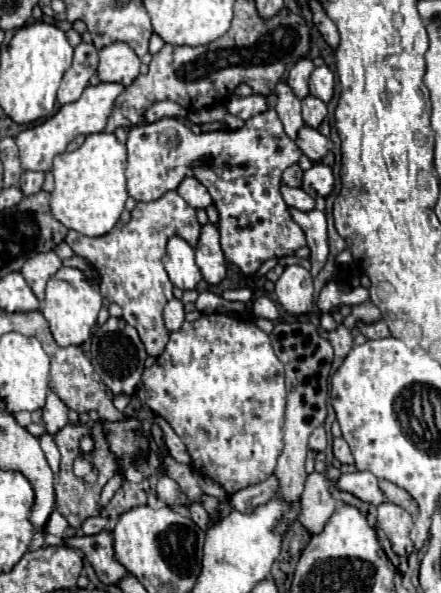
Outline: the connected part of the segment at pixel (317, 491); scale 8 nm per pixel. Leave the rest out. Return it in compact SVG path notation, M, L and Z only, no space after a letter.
M312 472L306 478L304 492L302 492L300 522L314 536L314 534L322 532L322 528L326 526L332 512L334 512L334 498L328 490L328 482L326 482L324 474Z

